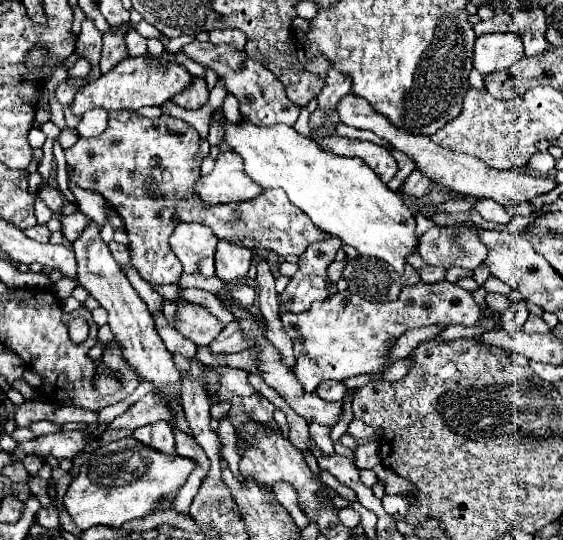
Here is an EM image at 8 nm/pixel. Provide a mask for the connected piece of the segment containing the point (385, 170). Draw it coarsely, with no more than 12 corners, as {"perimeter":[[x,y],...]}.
{"perimeter":[[319,136],[319,146],[365,160],[387,184],[397,162],[373,142]]}

